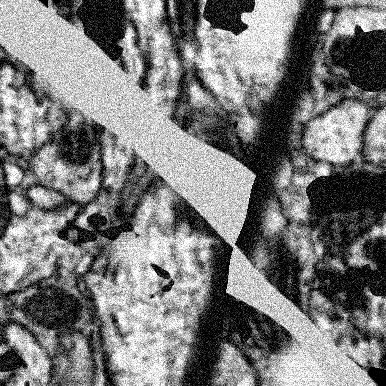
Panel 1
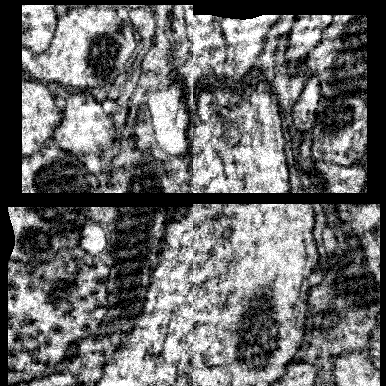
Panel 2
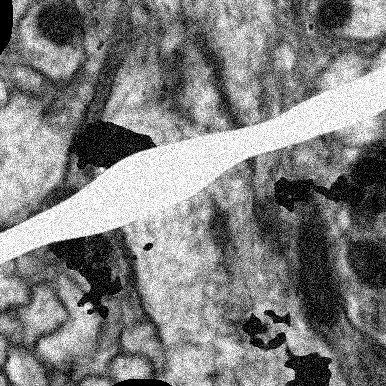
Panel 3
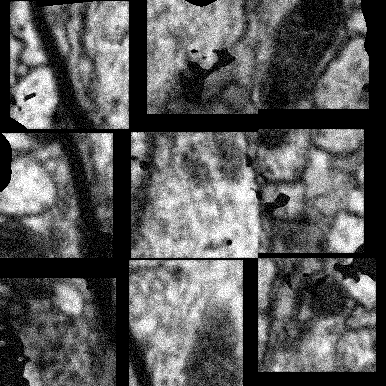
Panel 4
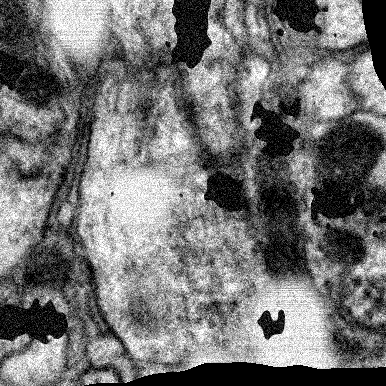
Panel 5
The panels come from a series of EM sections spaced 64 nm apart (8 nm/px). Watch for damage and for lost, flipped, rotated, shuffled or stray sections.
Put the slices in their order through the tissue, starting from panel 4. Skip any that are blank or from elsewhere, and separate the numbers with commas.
4, 2, 5, 3, 1

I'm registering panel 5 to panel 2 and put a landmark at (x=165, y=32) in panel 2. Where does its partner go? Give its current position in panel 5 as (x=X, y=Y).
(x=245, y=1)

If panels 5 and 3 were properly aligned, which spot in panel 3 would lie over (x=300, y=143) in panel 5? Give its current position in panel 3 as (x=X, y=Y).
(x=336, y=163)

